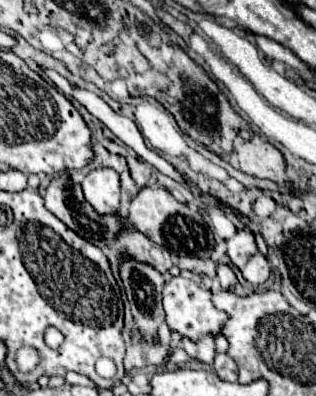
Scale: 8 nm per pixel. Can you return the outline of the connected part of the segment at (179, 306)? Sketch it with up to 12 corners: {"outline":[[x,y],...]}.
{"outline":[[172,277],[164,287],[168,331],[218,337],[228,315],[198,283]]}

